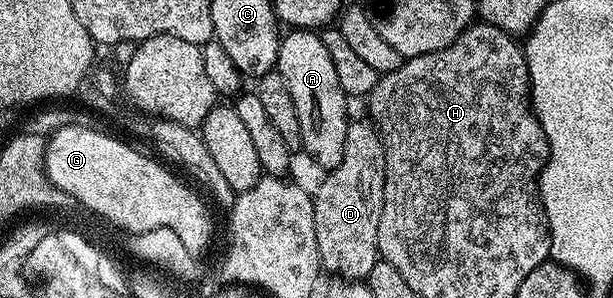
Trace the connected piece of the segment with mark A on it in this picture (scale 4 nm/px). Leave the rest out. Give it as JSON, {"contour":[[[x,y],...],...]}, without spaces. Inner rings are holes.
{"contour":[[[296,28],[290,29],[288,33],[279,44],[275,70],[283,76],[283,80],[287,80],[291,100],[295,100],[304,153],[309,153],[314,164],[322,166],[322,171],[328,172],[343,160],[343,140],[347,140],[347,128],[351,121],[351,115],[345,111],[347,96],[339,84],[335,64],[331,64],[327,44],[323,44],[321,34]]]}

